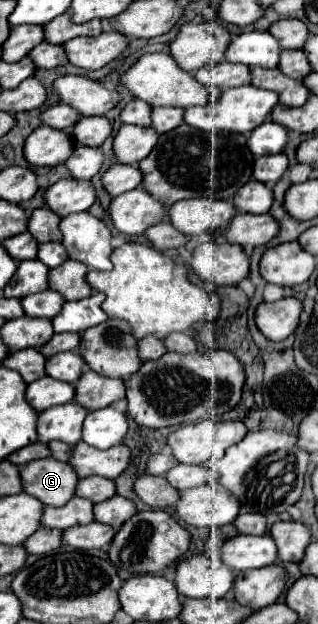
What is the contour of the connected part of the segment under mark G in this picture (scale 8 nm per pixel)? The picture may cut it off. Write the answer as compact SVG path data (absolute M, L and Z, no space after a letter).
M51 457L27 463L21 471L21 479L25 493L31 493L43 505L53 507L61 507L71 497L75 497L75 489L79 483L79 475L69 463Z

